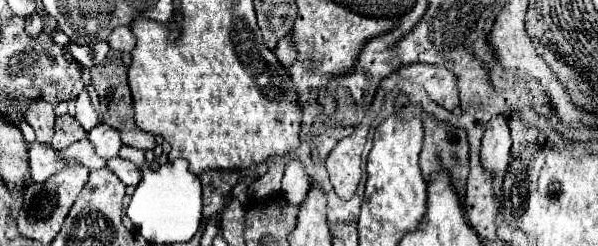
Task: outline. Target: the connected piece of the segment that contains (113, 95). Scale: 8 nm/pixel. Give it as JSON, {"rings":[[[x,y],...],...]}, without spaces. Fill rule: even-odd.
{"rings":[[[109,50],[105,62],[97,64],[91,68],[91,84],[99,94],[99,102],[101,102],[101,122],[105,122],[107,126],[113,126],[115,130],[119,130],[121,140],[125,146],[131,148],[139,148],[143,152],[153,150],[155,148],[155,136],[139,130],[135,126],[133,120],[133,98],[131,98],[131,90],[129,90],[129,82],[127,82],[127,68],[123,64],[121,52],[117,50]]]}

